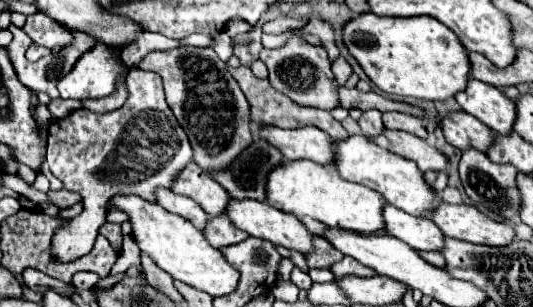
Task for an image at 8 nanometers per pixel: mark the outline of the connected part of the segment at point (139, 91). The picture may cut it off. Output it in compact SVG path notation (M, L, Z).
M131 68L125 80L129 98L127 102L105 114L93 114L85 108L79 108L71 112L69 116L61 120L53 120L49 124L49 136L47 136L47 162L63 186L71 192L77 192L83 198L83 212L65 224L65 228L57 230L57 236L53 236L53 252L57 252L57 258L61 260L75 260L77 256L85 256L93 248L93 240L97 238L97 230L101 224L105 224L105 212L109 208L109 196L115 194L137 194L141 198L153 200L153 188L163 186L171 188L173 176L185 168L185 164L193 158L187 134L179 126L177 118L173 116L169 104L165 102L163 94L163 80L157 72L143 72L141 68Z

